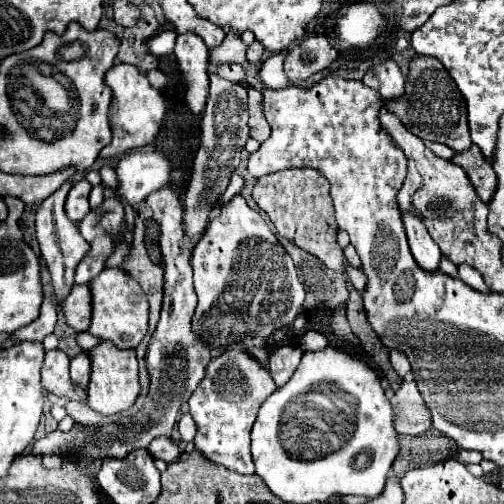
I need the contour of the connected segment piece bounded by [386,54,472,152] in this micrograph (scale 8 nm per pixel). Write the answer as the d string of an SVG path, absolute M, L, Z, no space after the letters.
M416 54L410 60L410 72L404 90L406 92L402 100L390 100L386 102L386 106L394 116L400 118L400 122L414 136L418 136L424 142L430 140L430 142L446 144L454 152L464 152L468 146L472 146L468 120L466 120L466 100L440 60L434 60L432 56Z

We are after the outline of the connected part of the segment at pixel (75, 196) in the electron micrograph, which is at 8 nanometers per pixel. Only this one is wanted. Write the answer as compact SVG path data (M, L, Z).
M84 178L72 186L72 190L68 192L68 198L66 198L66 214L70 216L70 220L78 222L90 212L90 204L88 204L90 190L92 190L92 186Z

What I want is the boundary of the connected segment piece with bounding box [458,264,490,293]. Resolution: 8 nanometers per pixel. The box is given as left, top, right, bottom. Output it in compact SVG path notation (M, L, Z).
M466 264L458 266L458 278L460 278L462 282L466 282L468 286L472 286L474 290L478 290L478 292L490 292L488 286L485 284L484 280L482 280L480 272L476 272L474 268L470 268L470 266L466 266Z

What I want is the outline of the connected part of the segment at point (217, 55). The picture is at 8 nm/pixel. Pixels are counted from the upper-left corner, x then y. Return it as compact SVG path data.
M230 32L224 42L218 48L210 50L210 62L212 64L224 64L224 62L236 62L244 64L246 62L246 44L242 42L238 32Z

